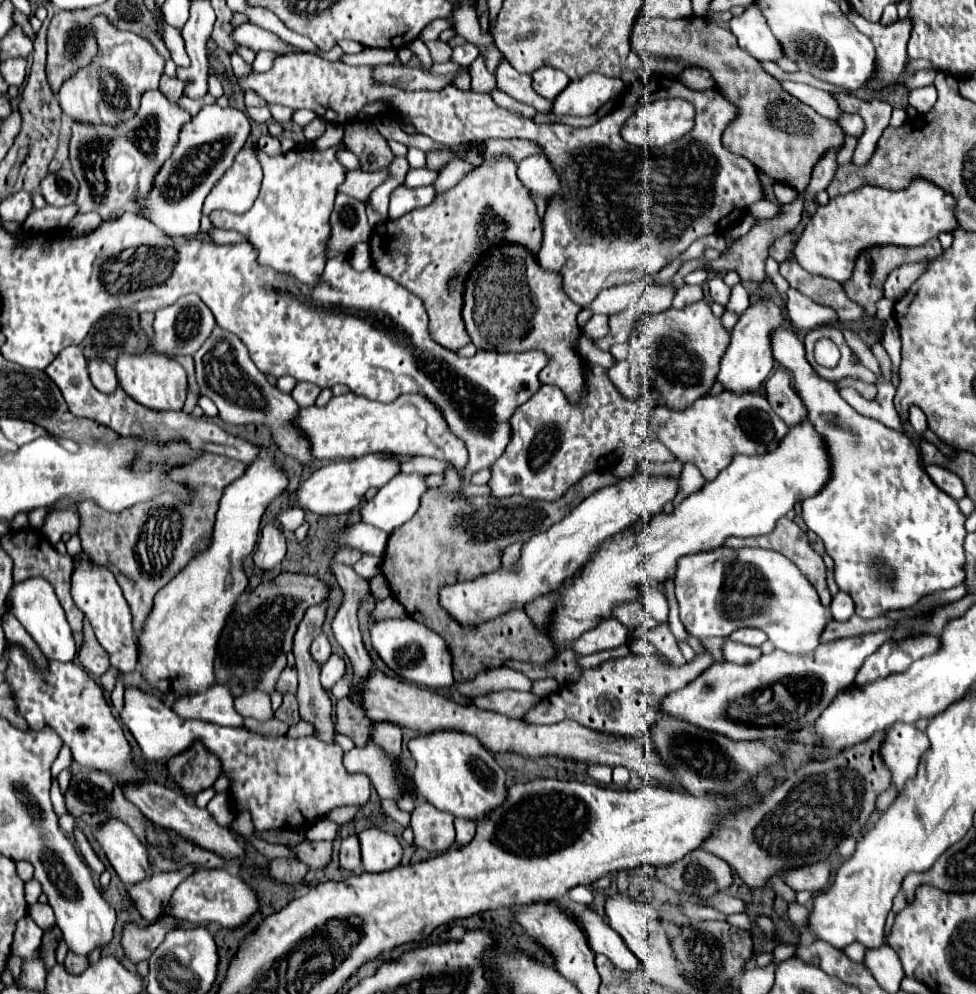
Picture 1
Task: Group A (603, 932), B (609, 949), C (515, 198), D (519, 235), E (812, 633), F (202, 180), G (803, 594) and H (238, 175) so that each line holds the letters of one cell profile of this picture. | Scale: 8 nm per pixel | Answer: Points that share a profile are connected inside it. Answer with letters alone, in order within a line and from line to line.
A B
C D
E G
F
H

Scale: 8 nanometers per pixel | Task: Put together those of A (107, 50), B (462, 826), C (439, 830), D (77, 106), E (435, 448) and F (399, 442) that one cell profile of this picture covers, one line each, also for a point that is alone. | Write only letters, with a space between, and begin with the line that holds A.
A D
B
C
E F

